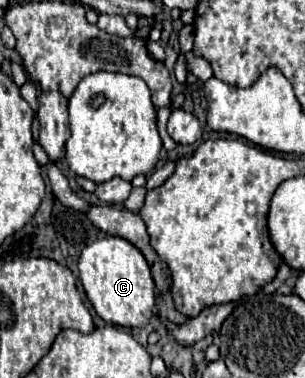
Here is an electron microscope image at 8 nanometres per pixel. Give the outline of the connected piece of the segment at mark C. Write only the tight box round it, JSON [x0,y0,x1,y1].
[80,237,156,327]

